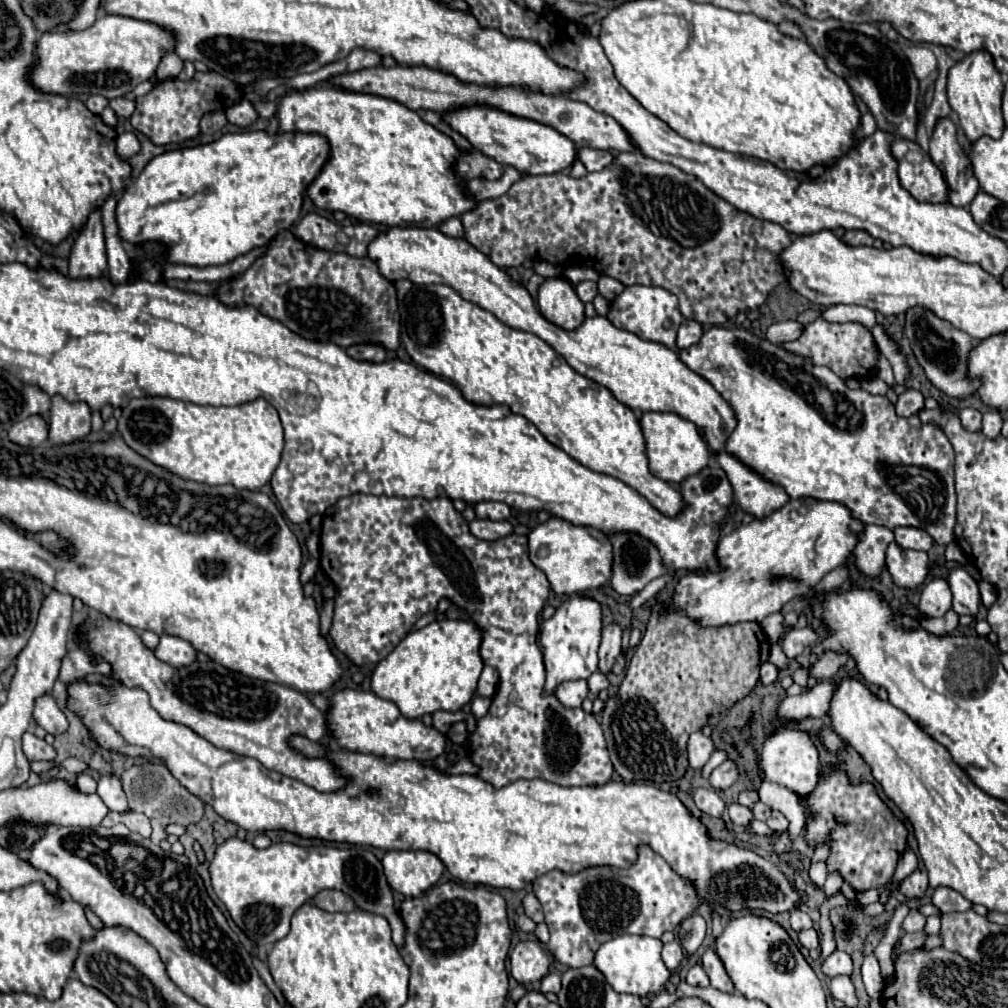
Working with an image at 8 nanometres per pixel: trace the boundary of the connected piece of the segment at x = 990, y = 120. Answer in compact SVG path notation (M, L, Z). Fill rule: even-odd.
M986 51L970 53L964 61L958 61L948 73L948 101L954 113L960 119L960 129L968 141L978 141L988 135L992 139L1002 137L1004 119L1002 119L1002 93L1004 81L1002 75L994 69L992 57Z

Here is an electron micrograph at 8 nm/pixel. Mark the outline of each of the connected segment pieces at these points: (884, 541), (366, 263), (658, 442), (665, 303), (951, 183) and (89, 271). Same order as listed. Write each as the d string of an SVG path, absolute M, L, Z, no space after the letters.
M864 525L864 529L858 533L858 543L852 551L856 569L870 579L878 579L884 571L884 557L886 547L894 541L894 535L890 529L880 525Z
M282 231L270 243L264 257L230 285L218 291L222 301L250 301L262 313L278 317L288 329L302 337L318 341L334 341L344 349L354 343L382 343L396 349L400 341L400 315L396 287L380 275L368 257L350 257L346 253L330 253L302 245L292 231Z
M644 413L640 425L646 439L650 471L658 479L668 483L682 483L684 479L698 475L702 469L708 467L710 449L692 421L686 421L674 413Z
M632 285L626 287L612 303L608 319L618 327L626 329L640 339L662 343L670 349L676 349L676 331L680 323L684 321L680 309L678 309L678 297L662 287L644 287L644 285Z
M940 117L930 137L930 159L942 169L948 185L948 201L956 207L966 207L980 185L972 171L970 157L960 145L958 127L952 119Z
M94 209L80 227L70 251L70 277L100 277L106 273L106 245L102 213Z

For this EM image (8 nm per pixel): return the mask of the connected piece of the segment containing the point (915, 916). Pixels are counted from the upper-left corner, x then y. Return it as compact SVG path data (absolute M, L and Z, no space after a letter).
M914 907L914 909L908 911L908 915L906 915L904 923L902 923L902 929L908 931L908 933L914 933L914 931L922 931L924 925L926 925L926 917Z

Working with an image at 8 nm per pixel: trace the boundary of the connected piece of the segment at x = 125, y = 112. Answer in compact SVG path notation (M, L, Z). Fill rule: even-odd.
M118 97L118 99L110 101L110 107L112 107L120 117L130 119L130 115L132 115L134 109L136 109L136 103L130 101L130 99L126 99L126 97Z

